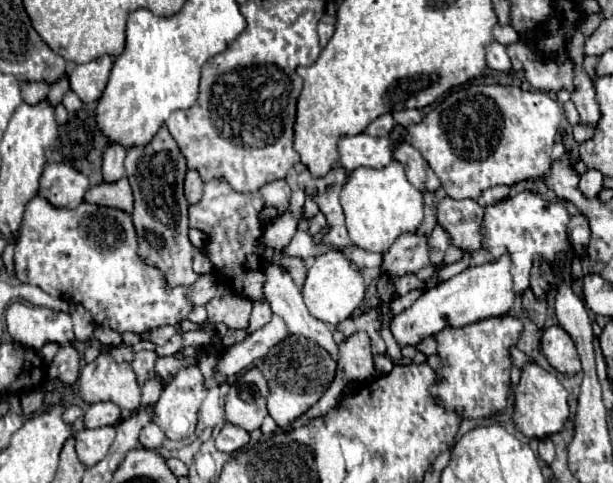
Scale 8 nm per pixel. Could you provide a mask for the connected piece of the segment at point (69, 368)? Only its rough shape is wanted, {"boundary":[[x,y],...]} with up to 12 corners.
{"boundary":[[73,345],[59,347],[49,373],[67,385],[79,377],[81,355]]}

